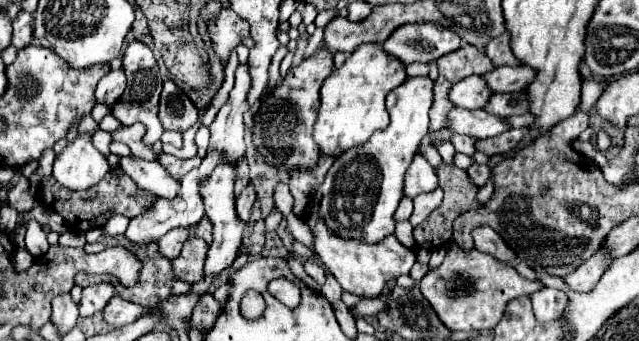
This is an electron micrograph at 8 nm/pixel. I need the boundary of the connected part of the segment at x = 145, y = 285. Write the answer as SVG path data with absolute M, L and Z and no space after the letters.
M157 241L141 245L141 247L137 245L135 253L143 261L139 283L131 288L123 287L117 279L109 275L105 281L105 283L111 283L123 299L129 299L143 307L153 307L161 303L163 299L167 299L169 295L183 295L191 291L189 283L185 285L179 279L173 279L173 269L169 267L169 259L159 253Z

